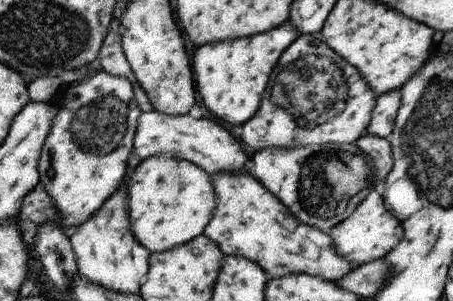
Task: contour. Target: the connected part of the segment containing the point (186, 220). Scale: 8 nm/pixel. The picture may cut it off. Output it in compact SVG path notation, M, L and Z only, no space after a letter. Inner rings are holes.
M149 157L141 161L127 183L129 219L135 239L151 253L171 251L201 237L213 219L217 195L211 175L183 159Z

